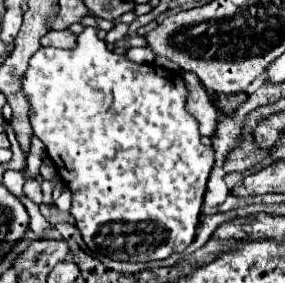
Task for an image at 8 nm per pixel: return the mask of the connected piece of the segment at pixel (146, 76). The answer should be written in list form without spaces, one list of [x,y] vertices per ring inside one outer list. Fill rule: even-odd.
[[[86,28],[78,36],[78,46],[74,50],[38,50],[30,58],[30,66],[24,76],[24,92],[32,106],[30,122],[34,128],[34,136],[42,140],[48,156],[52,158],[56,172],[62,176],[66,188],[72,192],[70,214],[72,214],[76,228],[80,230],[86,246],[94,254],[106,256],[110,260],[120,260],[120,262],[152,262],[152,260],[164,260],[164,258],[172,256],[174,252],[184,252],[190,246],[190,242],[194,240],[196,226],[198,226],[206,182],[208,182],[208,176],[214,166],[214,150],[200,142],[198,122],[186,110],[188,90],[186,90],[186,84],[184,84],[184,78],[180,72],[170,72],[156,64],[136,64],[136,62],[128,60],[128,56],[118,56],[118,54],[110,52],[106,42],[102,42],[96,36],[94,28]]]

